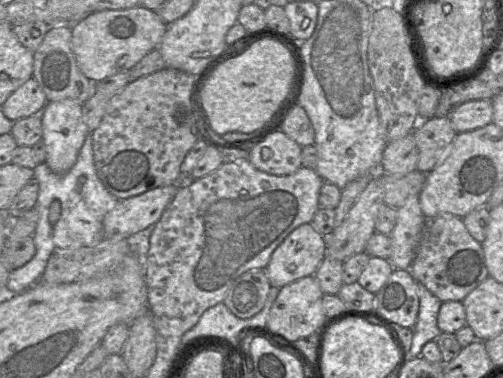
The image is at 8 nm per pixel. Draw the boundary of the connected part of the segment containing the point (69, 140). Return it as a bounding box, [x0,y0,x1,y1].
[40,100,89,173]

